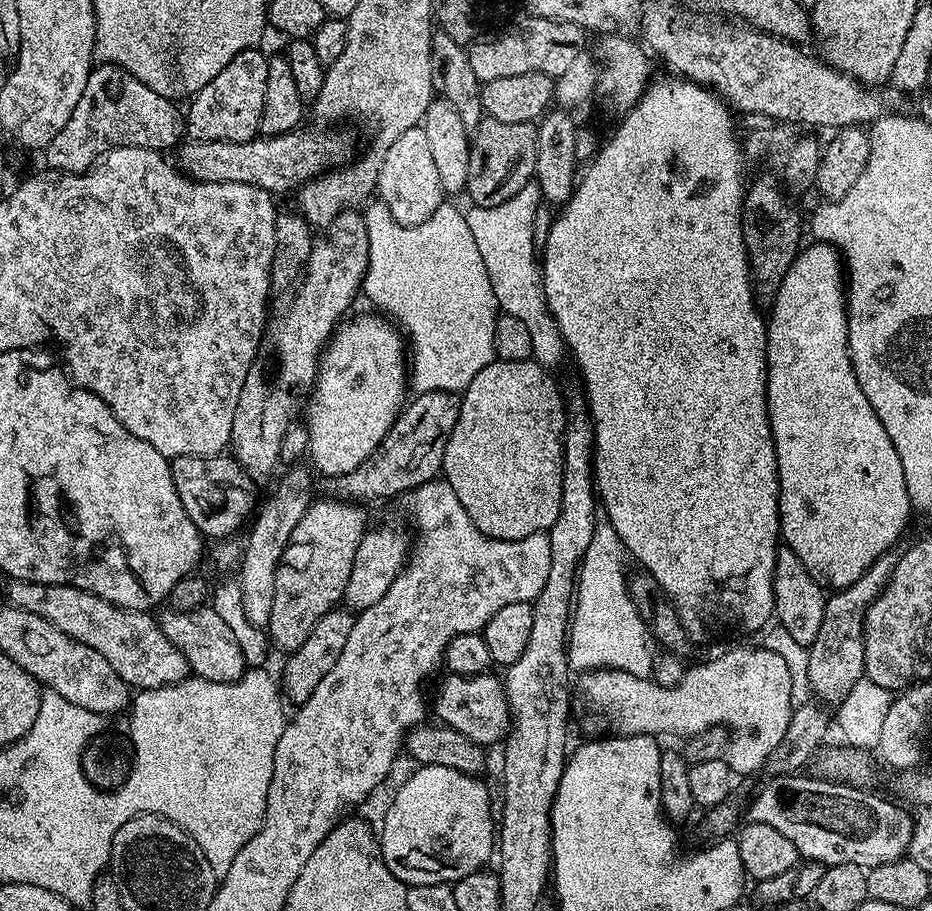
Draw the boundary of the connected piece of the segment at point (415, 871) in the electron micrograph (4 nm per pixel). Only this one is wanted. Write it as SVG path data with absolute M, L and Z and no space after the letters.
M425 764L392 796L392 805L384 812L384 825L378 828L380 853L386 866L406 885L442 884L455 882L481 871L494 856L494 837L498 828L494 823L492 800L484 784L476 776L468 776L446 766Z

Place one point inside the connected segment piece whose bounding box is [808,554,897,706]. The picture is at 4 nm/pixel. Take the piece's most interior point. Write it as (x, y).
(836, 657)

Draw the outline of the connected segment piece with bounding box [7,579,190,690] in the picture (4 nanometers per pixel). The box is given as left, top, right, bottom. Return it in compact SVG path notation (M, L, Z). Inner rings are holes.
M9 579L7 603L13 608L30 610L46 622L58 626L62 634L98 650L110 666L133 689L165 688L189 679L190 669L182 650L162 634L155 615L148 612L132 612L106 602L94 594L65 584L43 584L29 580Z

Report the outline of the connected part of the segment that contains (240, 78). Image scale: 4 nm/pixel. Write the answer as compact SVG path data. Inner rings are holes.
M259 47L242 50L215 77L202 86L196 95L191 97L189 108L186 108L186 132L191 139L218 142L246 142L257 139L262 122L262 106L266 106L266 74L268 73L269 57L260 53Z

